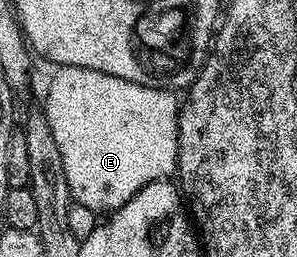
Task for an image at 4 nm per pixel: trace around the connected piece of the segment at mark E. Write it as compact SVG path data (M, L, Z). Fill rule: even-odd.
M91 64L85 66L64 66L61 65L56 75L48 82L48 95L44 98L42 113L45 120L50 124L54 144L58 144L58 156L62 156L62 168L66 172L66 184L70 184L72 201L78 204L86 204L86 208L97 212L111 212L122 208L122 204L129 202L143 186L149 186L152 182L158 182L175 175L178 170L178 159L180 156L180 112L181 103L176 103L177 95L171 90L159 86L143 86L130 80L122 80L118 76L110 76L98 72Z

